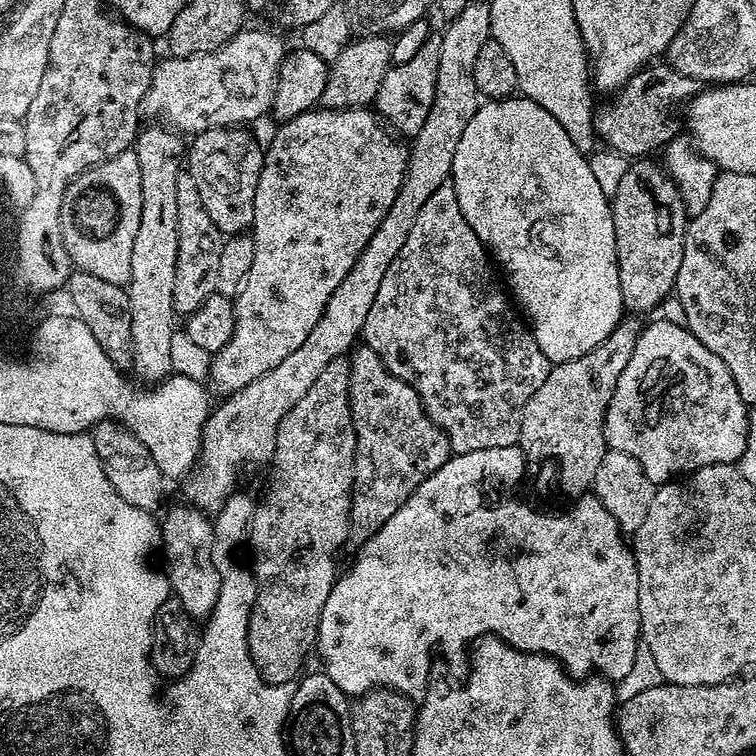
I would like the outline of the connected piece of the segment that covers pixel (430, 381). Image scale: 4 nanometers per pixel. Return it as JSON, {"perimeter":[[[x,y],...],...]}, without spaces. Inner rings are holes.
{"perimeter":[[[450,182],[443,184],[438,186],[438,190],[434,190],[434,194],[430,194],[430,198],[422,205],[422,210],[418,210],[418,218],[414,218],[414,226],[402,250],[398,250],[398,258],[394,258],[390,270],[386,270],[386,278],[382,278],[382,286],[378,286],[378,298],[374,298],[374,306],[370,306],[370,314],[366,314],[364,323],[363,343],[382,358],[390,374],[402,378],[402,382],[406,382],[419,394],[426,414],[447,434],[453,453],[456,454],[474,450],[494,450],[498,446],[519,445],[522,410],[526,402],[530,402],[534,390],[538,390],[538,386],[546,382],[553,366],[552,361],[546,358],[546,354],[538,350],[538,342],[532,337],[531,327],[523,319],[516,320],[517,309],[506,295],[501,281],[500,284],[496,281],[495,275],[497,276],[497,273],[494,271],[488,249],[480,241],[478,234],[470,230],[470,222],[462,218],[462,206],[458,206],[458,194],[454,194],[454,186]]]}

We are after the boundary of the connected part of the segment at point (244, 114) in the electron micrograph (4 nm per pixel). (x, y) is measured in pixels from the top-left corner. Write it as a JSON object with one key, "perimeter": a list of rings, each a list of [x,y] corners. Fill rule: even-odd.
{"perimeter":[[[242,30],[226,46],[216,52],[207,52],[202,56],[161,59],[152,69],[152,81],[148,93],[144,96],[143,111],[152,116],[161,116],[165,125],[171,126],[177,133],[195,134],[211,128],[229,126],[248,126],[251,120],[259,116],[268,116],[272,111],[274,96],[278,90],[278,76],[284,62],[286,47],[276,36],[268,32],[248,32]]]}

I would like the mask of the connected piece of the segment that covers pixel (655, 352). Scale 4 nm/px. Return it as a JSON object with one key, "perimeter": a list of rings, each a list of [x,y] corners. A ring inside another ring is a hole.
{"perimeter":[[[656,320],[641,327],[634,354],[630,354],[630,362],[626,362],[626,370],[622,370],[618,386],[614,386],[604,419],[604,438],[608,448],[638,458],[646,478],[659,486],[704,466],[739,462],[746,450],[749,411],[742,394],[738,394],[738,386],[734,386],[730,370],[726,370],[726,362],[718,354],[706,350],[683,323]]]}

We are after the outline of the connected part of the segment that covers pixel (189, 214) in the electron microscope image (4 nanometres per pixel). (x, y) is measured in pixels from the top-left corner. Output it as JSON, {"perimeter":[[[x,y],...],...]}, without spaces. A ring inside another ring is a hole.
{"perimeter":[[[187,170],[178,178],[178,266],[174,274],[174,306],[177,313],[193,314],[218,290],[218,264],[224,240],[202,206],[202,194],[194,186],[194,178]]]}

